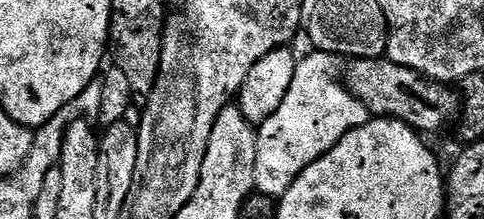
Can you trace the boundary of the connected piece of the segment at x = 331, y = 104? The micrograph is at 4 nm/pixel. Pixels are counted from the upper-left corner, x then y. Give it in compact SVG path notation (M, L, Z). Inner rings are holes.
M317 50L311 53L311 56L298 60L292 86L288 86L288 94L284 94L280 110L276 110L276 114L272 114L272 118L257 129L254 187L266 196L281 197L292 186L294 179L312 162L328 154L328 150L332 150L344 134L364 126L372 118L368 109L340 79L339 57Z

